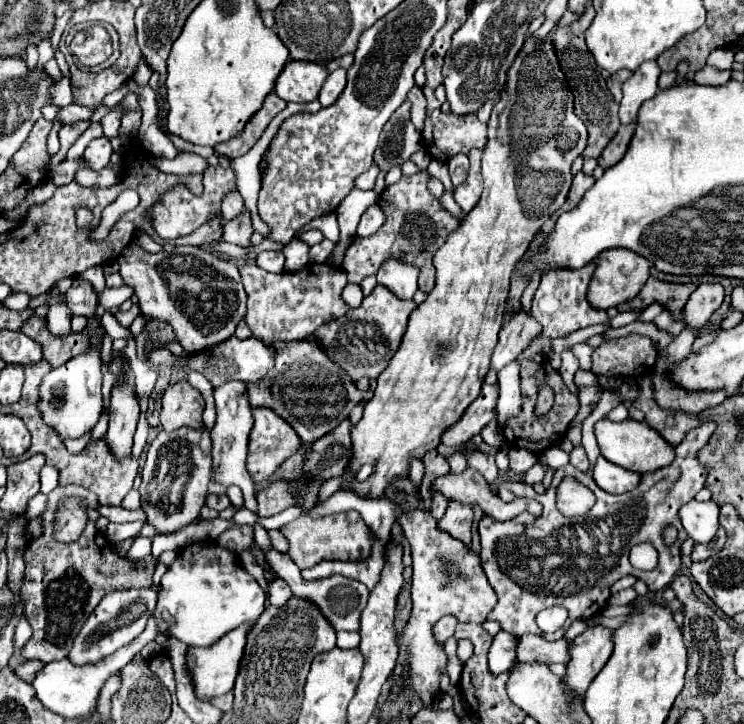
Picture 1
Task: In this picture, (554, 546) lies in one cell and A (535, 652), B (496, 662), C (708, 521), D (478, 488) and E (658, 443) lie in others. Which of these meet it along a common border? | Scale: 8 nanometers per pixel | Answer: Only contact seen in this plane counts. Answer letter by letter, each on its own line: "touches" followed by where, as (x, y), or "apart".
A: touches (542, 636)
B: touches (510, 632)
C: touches (679, 518)
D: touches (498, 519)
E: touches (662, 467)

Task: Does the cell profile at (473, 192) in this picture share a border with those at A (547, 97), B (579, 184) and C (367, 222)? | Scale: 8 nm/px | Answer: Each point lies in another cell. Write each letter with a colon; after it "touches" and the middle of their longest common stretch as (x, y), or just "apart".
A: touches (482, 182)
B: apart
C: apart

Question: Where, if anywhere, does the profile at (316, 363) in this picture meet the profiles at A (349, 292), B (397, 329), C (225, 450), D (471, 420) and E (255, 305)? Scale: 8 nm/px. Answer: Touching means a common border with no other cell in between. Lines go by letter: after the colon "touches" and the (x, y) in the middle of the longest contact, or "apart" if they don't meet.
A: apart
B: touches (333, 360)
C: touches (247, 396)
D: apart
E: touches (293, 340)

